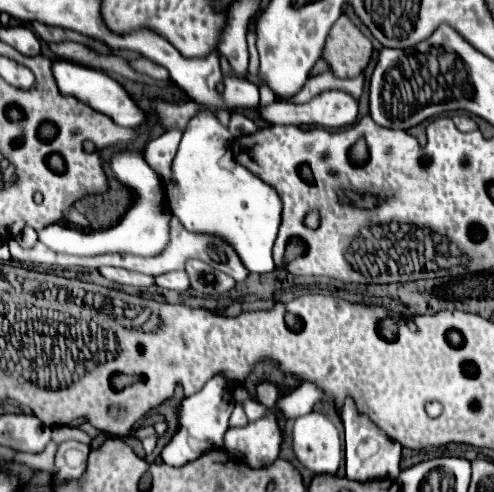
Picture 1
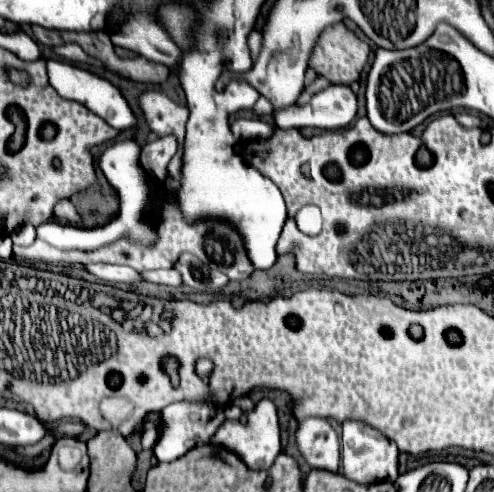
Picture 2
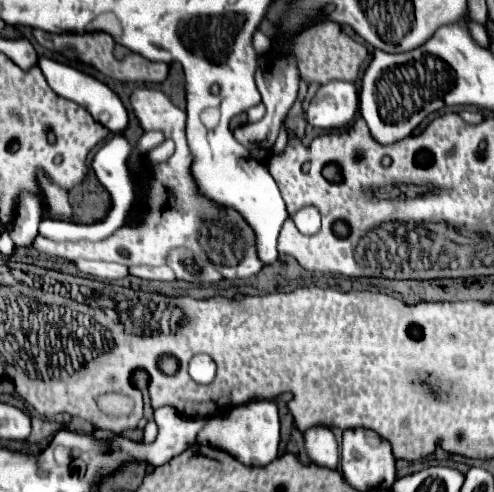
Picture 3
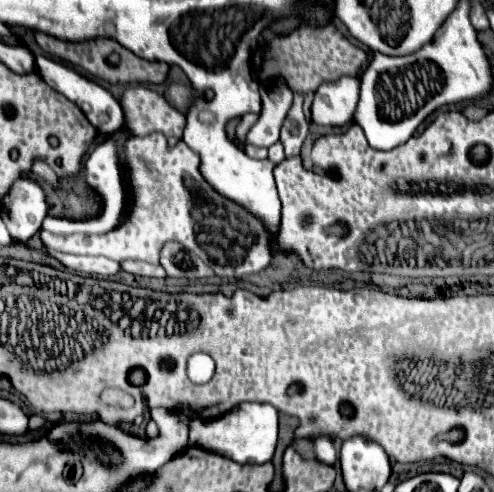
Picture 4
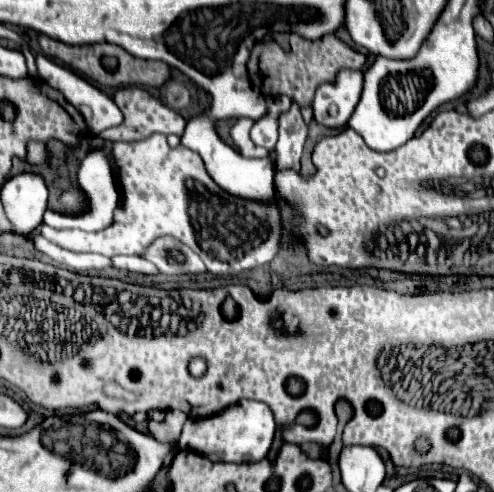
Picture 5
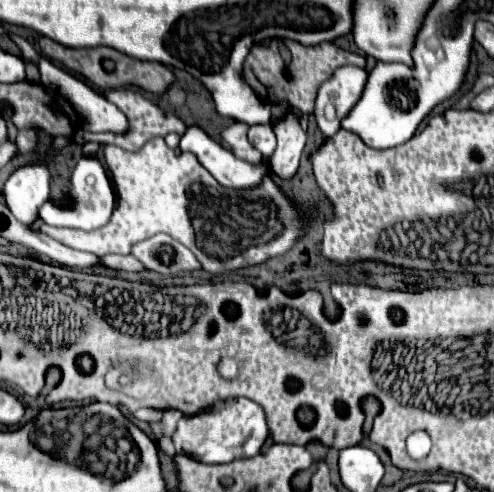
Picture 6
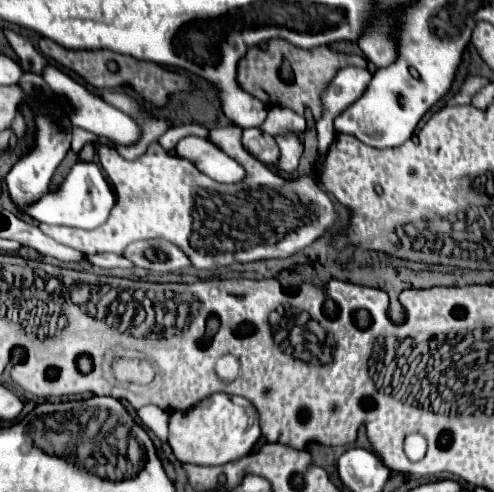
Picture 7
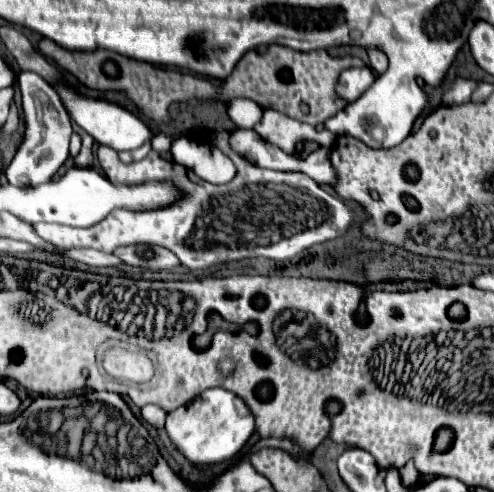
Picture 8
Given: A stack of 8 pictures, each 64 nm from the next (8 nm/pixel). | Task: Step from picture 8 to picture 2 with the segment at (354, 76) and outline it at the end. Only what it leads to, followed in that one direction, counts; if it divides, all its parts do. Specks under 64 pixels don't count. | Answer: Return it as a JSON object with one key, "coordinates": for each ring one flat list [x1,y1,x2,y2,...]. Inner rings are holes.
{"coordinates":[[332,84,332,88,314,94,306,106,278,108,272,118,280,128,346,128,356,118,356,94,346,84]]}

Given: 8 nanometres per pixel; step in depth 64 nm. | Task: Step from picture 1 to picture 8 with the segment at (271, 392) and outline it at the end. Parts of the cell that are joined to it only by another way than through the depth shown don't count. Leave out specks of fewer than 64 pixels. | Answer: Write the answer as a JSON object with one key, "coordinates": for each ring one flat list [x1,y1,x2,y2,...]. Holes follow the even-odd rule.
{"coordinates":[[212,388,202,392,190,404,170,412,166,418,166,432,178,452,192,464,218,464,240,454,256,432,256,426,254,416,242,398,224,388]]}

